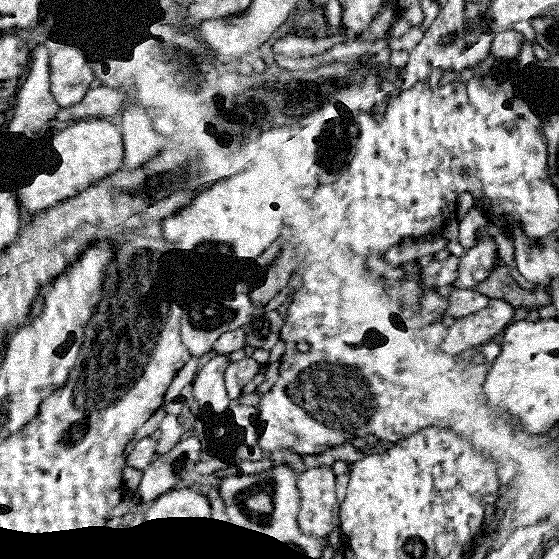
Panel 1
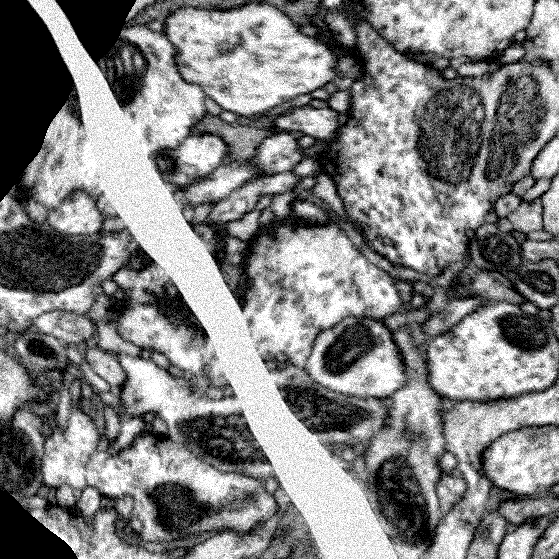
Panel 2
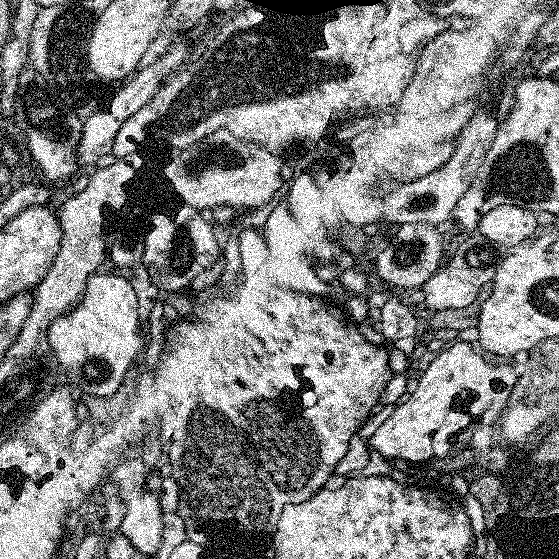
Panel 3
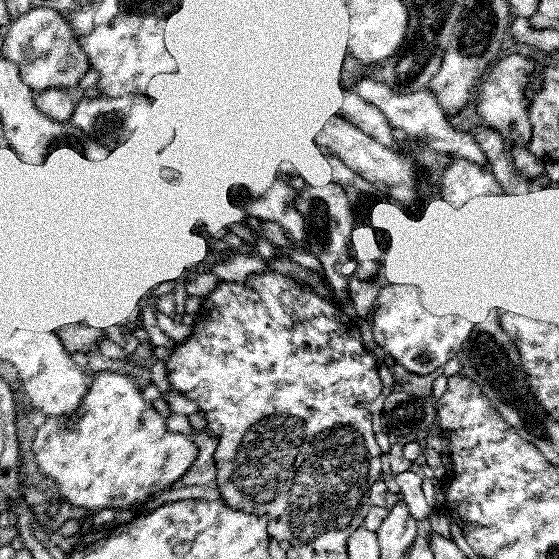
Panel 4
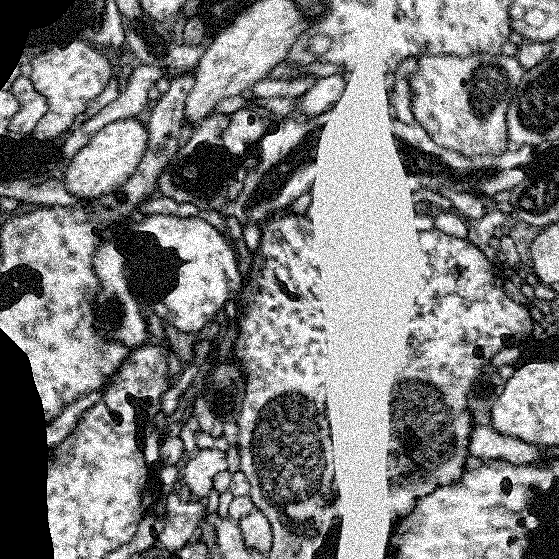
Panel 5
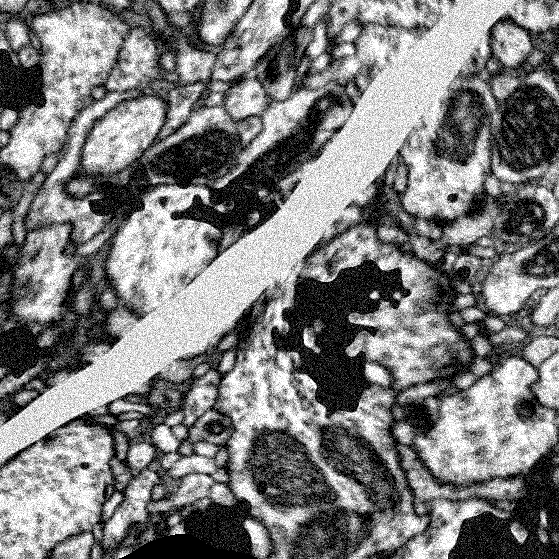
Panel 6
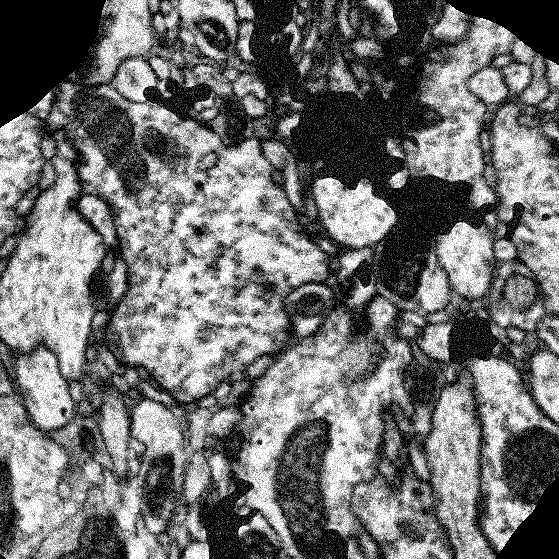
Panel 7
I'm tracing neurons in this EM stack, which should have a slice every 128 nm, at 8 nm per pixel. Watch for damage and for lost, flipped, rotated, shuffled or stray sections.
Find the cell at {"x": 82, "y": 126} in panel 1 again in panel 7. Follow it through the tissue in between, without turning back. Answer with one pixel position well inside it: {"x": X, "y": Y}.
{"x": 463, "y": 247}

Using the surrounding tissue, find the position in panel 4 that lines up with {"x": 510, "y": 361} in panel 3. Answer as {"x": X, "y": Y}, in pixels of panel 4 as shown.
{"x": 37, "y": 407}

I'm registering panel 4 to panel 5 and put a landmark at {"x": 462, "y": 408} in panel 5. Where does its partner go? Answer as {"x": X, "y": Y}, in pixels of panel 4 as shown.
{"x": 234, "y": 448}

